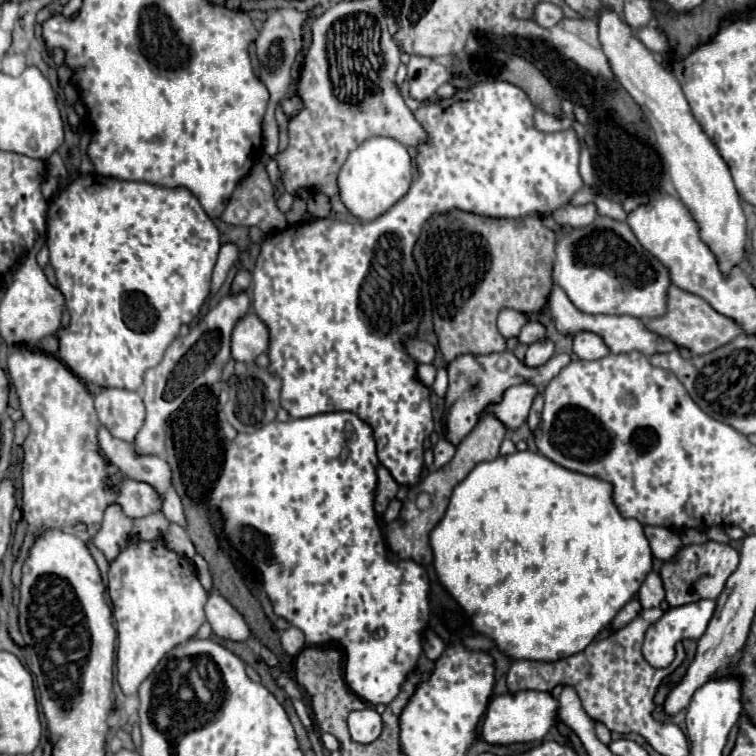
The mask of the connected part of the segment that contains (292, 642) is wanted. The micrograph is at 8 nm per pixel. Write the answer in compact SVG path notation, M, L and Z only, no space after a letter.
M295 626L283 630L281 632L281 646L283 646L283 650L289 656L299 654L305 648L305 636L303 636L303 632L299 628L295 628Z

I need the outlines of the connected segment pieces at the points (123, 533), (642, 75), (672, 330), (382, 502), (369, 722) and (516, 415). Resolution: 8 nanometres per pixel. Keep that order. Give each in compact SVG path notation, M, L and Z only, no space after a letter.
M109 504L109 508L105 508L101 530L91 538L91 542L107 556L107 560L113 560L131 540L131 528L133 520L129 520L117 504Z
M609 6L603 8L599 14L599 42L617 82L641 106L647 124L655 132L657 150L667 162L671 180L681 202L689 208L693 220L699 226L701 240L715 254L721 274L729 276L729 272L745 258L747 242L747 222L741 210L739 194L729 174L729 166L693 118L681 84L667 68L663 68L655 60L653 52L643 46L643 42L635 36L633 28L627 26Z
M677 286L669 288L669 312L665 316L649 320L647 328L657 332L659 336L665 336L665 338L673 340L677 346L683 346L683 348L691 350L695 356L697 354L709 354L709 352L725 346L725 344L729 344L729 340L737 338L743 332L743 328L735 320L729 320L727 316L721 316L701 296L689 294L689 292L685 292Z
M379 466L377 468L377 492L375 492L375 512L377 514L385 512L387 504L395 498L397 490L399 490L399 484L391 478L391 474L383 466Z
M373 708L351 712L347 718L347 724L349 724L351 738L359 744L369 744L369 742L377 740L383 730L381 716Z
M519 384L507 388L505 396L501 396L501 402L489 404L489 408L485 408L483 414L493 414L497 420L505 424L507 432L513 432L527 420L531 402L537 392L539 388L533 384Z

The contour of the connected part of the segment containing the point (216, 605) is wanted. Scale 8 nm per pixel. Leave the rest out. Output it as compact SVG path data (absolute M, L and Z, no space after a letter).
M217 592L209 594L209 600L205 604L207 620L213 628L213 632L219 638L235 640L235 642L249 642L253 640L253 632L247 626L245 618Z

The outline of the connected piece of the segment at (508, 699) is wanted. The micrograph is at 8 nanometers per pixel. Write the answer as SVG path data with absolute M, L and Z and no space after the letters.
M515 692L495 696L485 712L481 734L491 744L515 744L543 740L549 728L555 724L559 700L551 692Z

